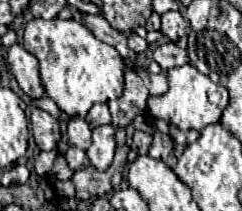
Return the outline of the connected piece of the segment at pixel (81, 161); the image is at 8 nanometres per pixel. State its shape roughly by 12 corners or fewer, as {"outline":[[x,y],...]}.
{"outline":[[75,146],[65,152],[71,170],[83,170],[91,162],[87,154]]}

